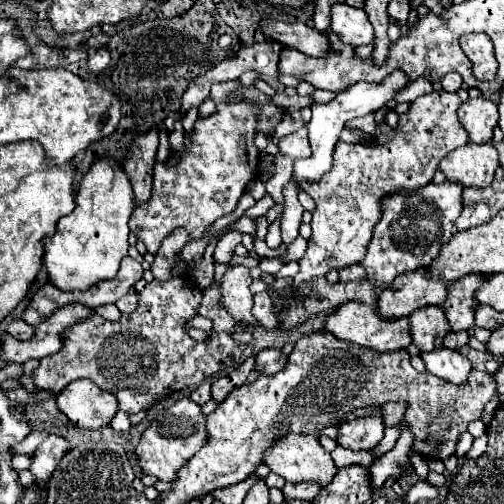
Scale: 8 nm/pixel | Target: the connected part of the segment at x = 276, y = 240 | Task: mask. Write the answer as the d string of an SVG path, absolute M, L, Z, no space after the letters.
M278 217L268 228L265 242L271 249L276 249L282 243L280 234L281 217Z

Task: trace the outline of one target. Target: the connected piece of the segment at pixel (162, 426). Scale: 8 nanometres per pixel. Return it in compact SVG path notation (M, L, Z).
M182 397L172 407L162 411L152 425L142 433L142 439L136 447L136 455L140 457L140 467L146 475L154 475L160 481L172 483L178 479L178 469L202 447L206 445L206 417L202 407L194 403L190 397Z

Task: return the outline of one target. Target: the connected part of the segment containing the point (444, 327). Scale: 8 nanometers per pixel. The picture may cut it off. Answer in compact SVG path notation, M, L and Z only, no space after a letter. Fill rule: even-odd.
M430 305L420 307L410 315L410 333L420 351L434 351L444 347L444 337L450 333L450 323L446 323L446 315L442 315L442 307Z

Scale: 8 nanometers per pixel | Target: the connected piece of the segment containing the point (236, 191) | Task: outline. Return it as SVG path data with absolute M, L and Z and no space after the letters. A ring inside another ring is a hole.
M240 79L214 83L210 97L216 103L216 111L194 123L194 133L186 137L186 153L178 155L180 161L176 167L168 167L166 163L154 165L152 197L148 203L136 207L130 217L130 229L140 241L144 241L152 255L158 251L160 241L176 227L184 227L190 233L190 239L200 239L214 219L236 209L250 181L258 177L260 151L254 143L256 131L268 133L276 129L284 117L284 109L280 105L274 105L272 99L260 93L254 85L242 85ZM238 89L242 91L242 101L228 103L228 93ZM256 105L260 115L254 113Z

